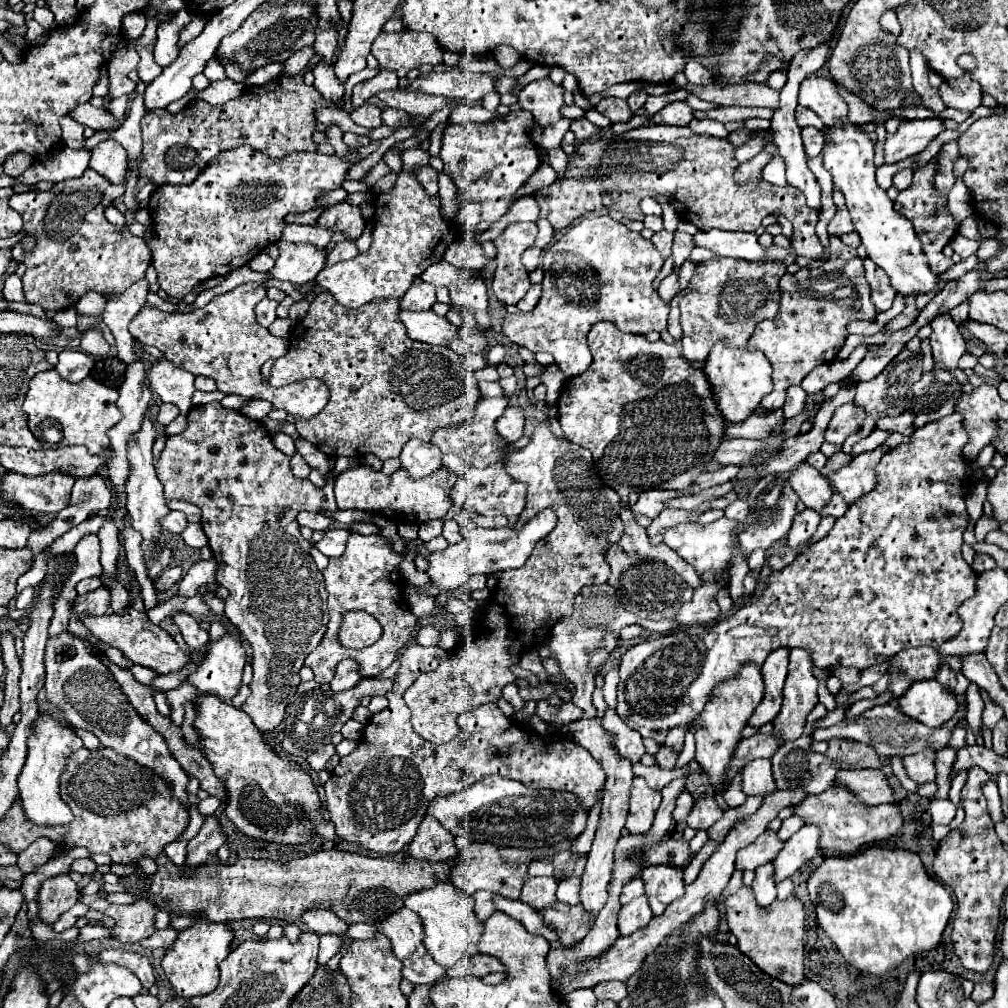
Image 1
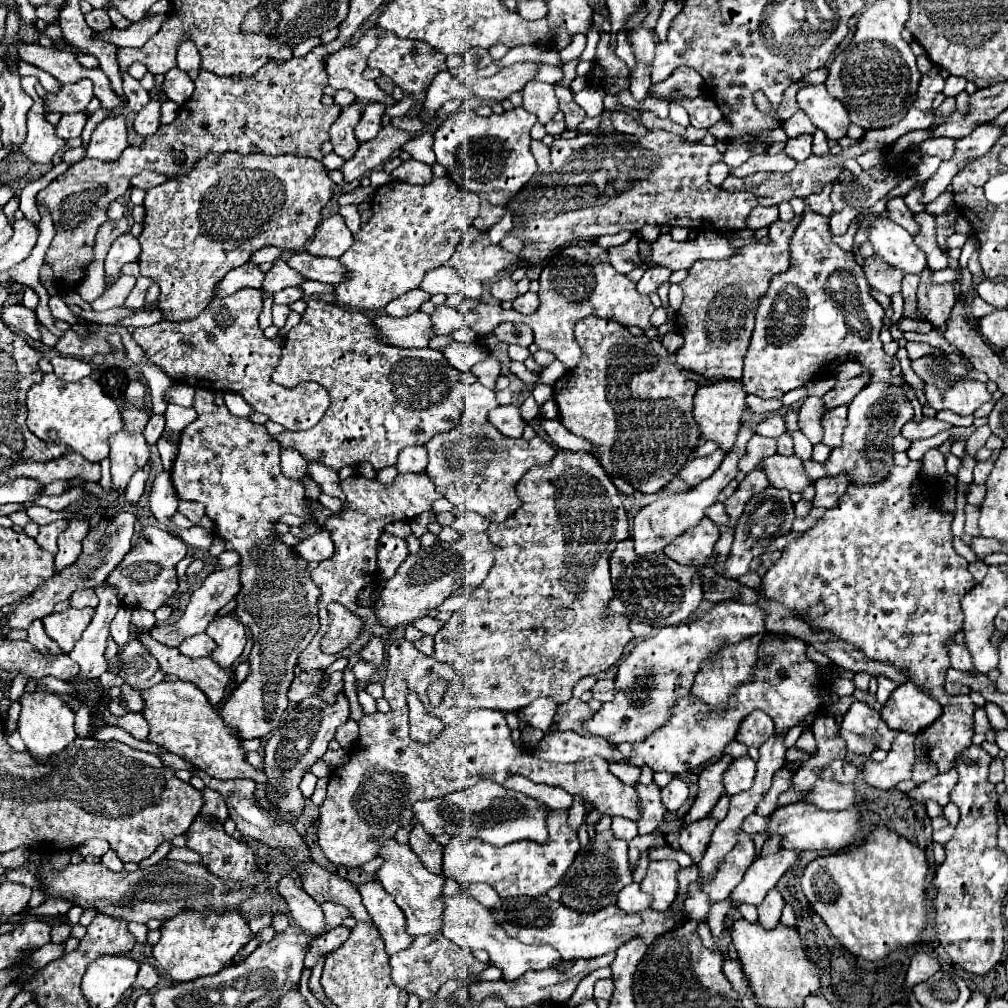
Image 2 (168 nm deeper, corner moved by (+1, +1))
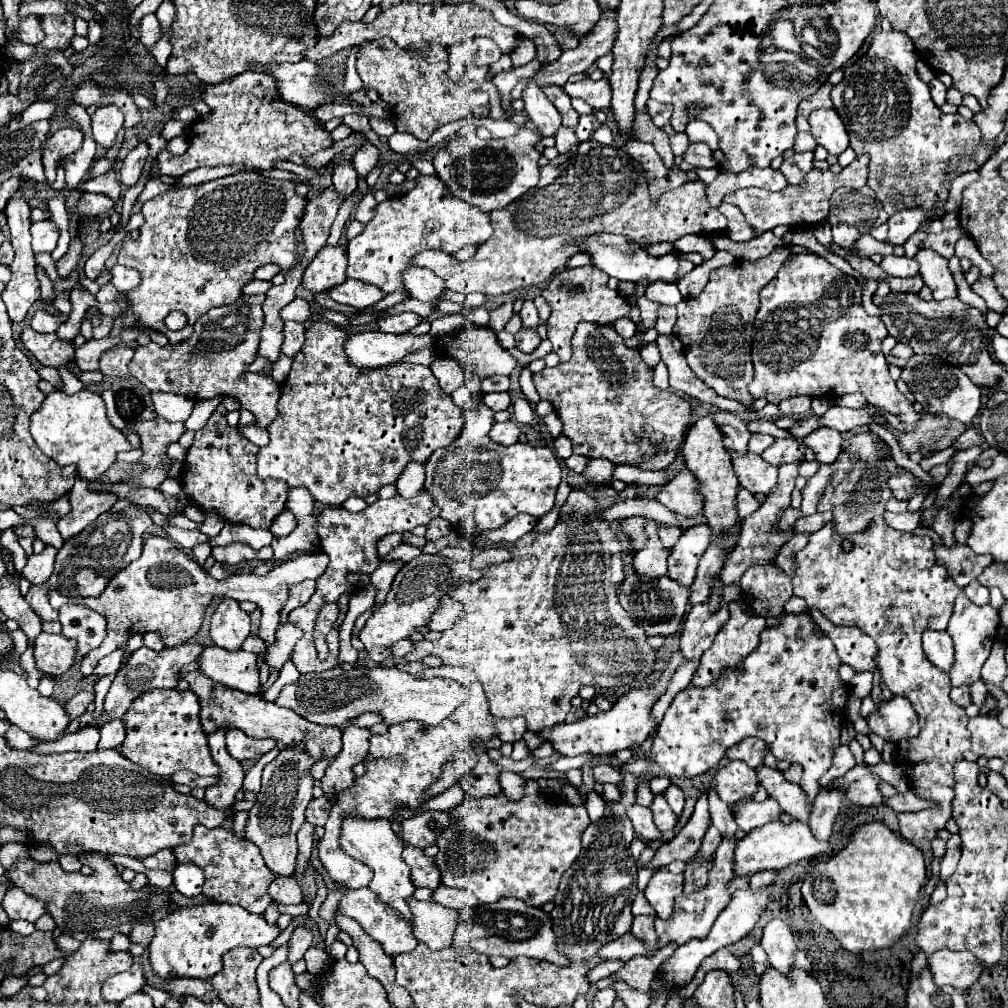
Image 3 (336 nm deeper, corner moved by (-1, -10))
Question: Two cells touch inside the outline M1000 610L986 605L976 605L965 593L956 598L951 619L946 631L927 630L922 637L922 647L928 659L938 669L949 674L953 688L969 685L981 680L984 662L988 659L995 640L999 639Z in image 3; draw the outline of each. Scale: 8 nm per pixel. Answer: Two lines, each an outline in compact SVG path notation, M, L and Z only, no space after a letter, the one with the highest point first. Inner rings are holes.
M965 593L956 598L951 619L947 626L947 633L954 645L954 666L951 666L949 677L953 688L969 685L981 680L984 662L988 659L995 640L999 639L1000 610L986 605L976 605L966 597Z
M925 631L922 637L922 647L932 664L944 673L950 673L951 666L954 666L955 652L953 642L947 631Z

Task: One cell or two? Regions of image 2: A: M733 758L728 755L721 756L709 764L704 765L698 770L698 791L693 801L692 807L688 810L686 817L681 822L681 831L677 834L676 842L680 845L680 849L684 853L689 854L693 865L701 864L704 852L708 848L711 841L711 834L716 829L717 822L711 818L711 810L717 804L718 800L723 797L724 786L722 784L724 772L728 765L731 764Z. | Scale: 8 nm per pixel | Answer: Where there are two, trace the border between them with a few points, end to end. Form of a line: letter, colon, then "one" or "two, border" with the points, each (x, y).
A: two, border (710, 815), (708, 814), (702, 819), (692, 821), (681, 827)

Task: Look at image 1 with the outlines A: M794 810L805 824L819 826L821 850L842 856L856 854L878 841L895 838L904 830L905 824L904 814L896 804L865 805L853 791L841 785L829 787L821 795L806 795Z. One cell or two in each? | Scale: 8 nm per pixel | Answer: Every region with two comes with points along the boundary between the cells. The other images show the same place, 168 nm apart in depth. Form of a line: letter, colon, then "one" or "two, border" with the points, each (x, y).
A: one

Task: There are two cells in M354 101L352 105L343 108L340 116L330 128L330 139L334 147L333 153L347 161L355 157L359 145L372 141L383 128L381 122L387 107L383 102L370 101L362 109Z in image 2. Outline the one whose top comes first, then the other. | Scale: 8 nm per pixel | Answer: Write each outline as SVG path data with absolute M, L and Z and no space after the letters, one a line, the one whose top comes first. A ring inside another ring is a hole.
M354 101L352 105L343 108L340 116L330 128L330 139L334 147L333 153L339 158L347 161L355 157L355 152L359 148L359 143L355 136L355 127L358 124L363 109Z
M370 101L363 109L362 116L355 127L355 136L359 145L372 141L383 128L381 122L387 106L383 102Z

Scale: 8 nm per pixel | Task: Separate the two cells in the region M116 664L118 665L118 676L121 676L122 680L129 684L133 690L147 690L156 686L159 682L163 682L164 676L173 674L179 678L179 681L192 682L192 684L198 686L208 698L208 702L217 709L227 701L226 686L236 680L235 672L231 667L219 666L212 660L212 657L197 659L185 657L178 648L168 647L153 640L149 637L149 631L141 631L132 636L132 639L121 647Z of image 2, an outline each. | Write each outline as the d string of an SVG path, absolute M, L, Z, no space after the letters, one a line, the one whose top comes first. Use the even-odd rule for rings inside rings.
M141 631L136 634L136 637L144 643L144 647L150 651L150 654L154 656L155 660L159 662L159 669L164 671L167 675L173 674L179 678L179 681L192 682L195 686L198 686L202 692L204 692L208 702L215 706L217 709L227 701L226 686L230 683L234 683L236 675L231 667L222 667L218 663L212 660L212 657L203 657L192 659L185 657L184 654L180 653L178 648L168 647L161 642L157 642L149 637L149 631Z
M136 635L121 647L116 664L118 665L118 676L121 676L131 689L137 691L156 686L159 682L163 682L164 676L167 675L159 669L159 662Z

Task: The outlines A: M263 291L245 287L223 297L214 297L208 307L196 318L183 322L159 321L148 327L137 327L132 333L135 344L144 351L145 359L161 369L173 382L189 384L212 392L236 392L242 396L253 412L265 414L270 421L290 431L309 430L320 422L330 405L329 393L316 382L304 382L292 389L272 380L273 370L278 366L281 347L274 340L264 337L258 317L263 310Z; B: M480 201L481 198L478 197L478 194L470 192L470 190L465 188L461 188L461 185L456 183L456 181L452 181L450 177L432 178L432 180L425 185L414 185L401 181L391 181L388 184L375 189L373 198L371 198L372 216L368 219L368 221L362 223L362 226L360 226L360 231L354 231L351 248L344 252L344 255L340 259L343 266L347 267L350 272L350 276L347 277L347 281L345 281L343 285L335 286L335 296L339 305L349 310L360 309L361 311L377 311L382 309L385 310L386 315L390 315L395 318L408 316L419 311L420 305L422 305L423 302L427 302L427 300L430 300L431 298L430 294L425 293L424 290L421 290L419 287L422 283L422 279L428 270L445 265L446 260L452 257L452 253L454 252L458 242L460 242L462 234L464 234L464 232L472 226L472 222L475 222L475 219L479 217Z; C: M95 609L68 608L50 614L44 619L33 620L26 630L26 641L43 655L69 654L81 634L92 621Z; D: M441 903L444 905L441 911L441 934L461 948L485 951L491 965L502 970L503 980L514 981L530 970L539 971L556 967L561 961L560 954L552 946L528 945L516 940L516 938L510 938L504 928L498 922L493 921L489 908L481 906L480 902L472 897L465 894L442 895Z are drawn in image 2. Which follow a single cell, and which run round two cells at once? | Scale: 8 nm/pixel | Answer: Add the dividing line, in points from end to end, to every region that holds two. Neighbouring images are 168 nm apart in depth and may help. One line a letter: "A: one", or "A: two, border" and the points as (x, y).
A: one
B: two, border (419, 287), (405, 291), (392, 300), (384, 309)
C: two, border (42, 619), (41, 623), (45, 633), (63, 652)
D: one

